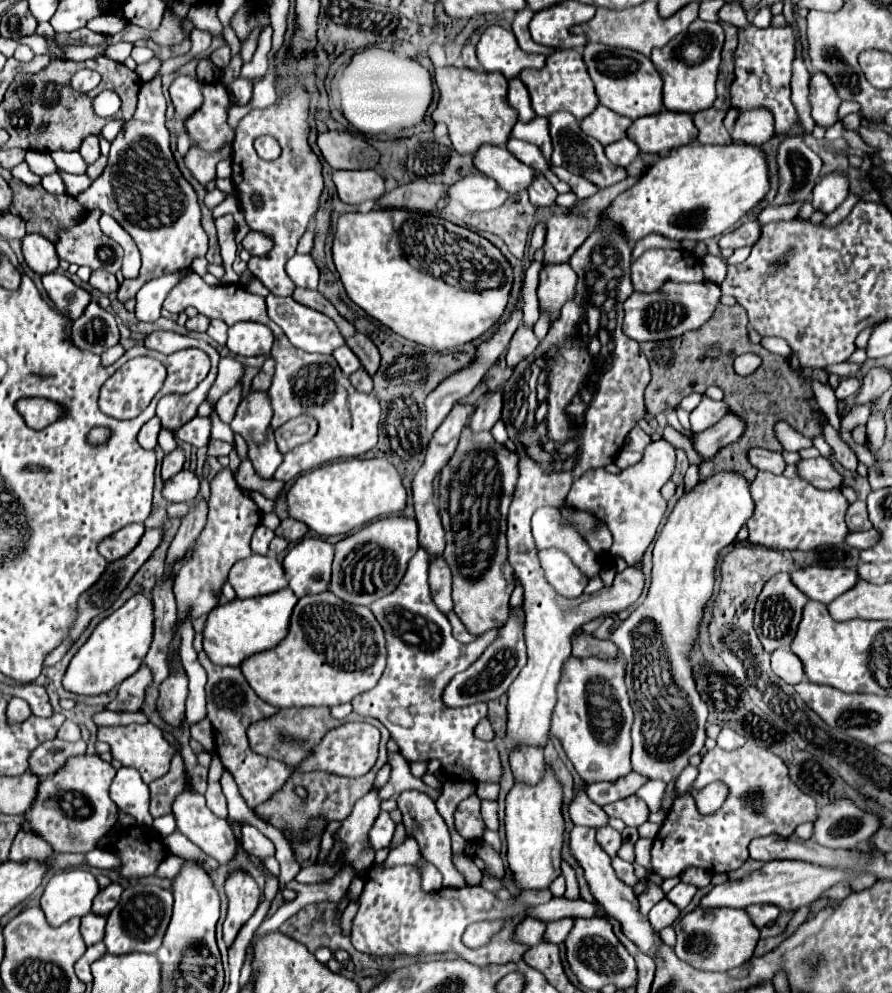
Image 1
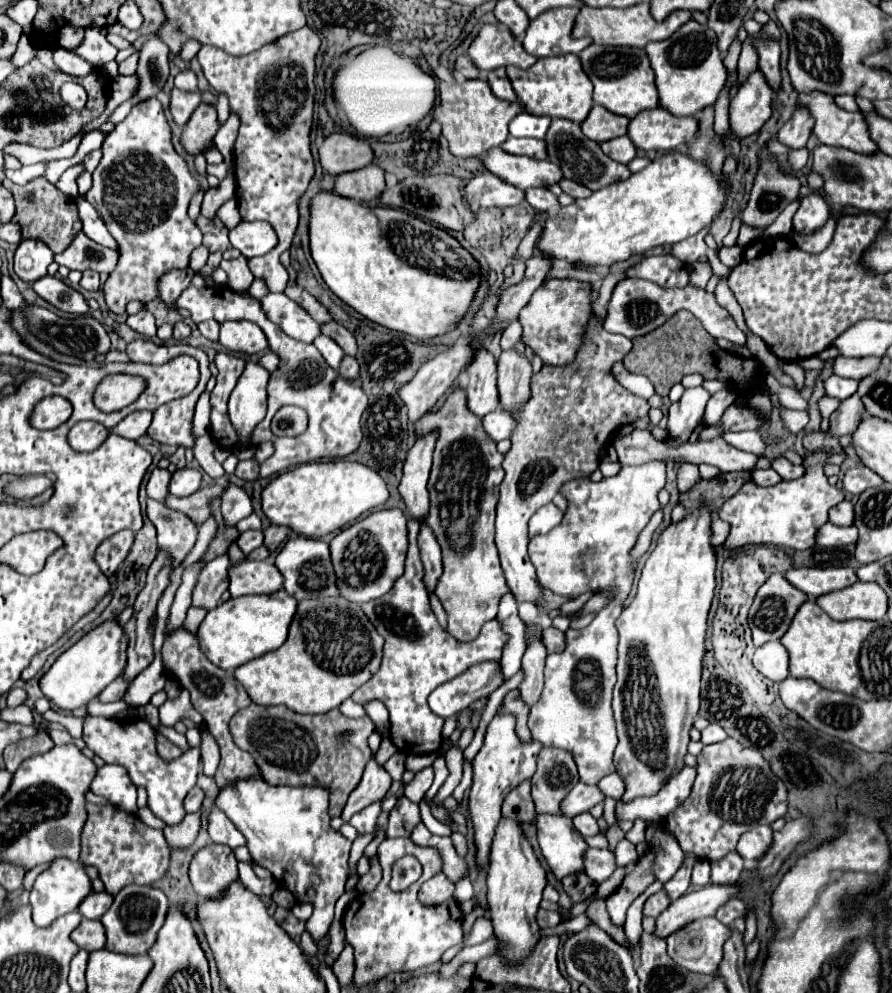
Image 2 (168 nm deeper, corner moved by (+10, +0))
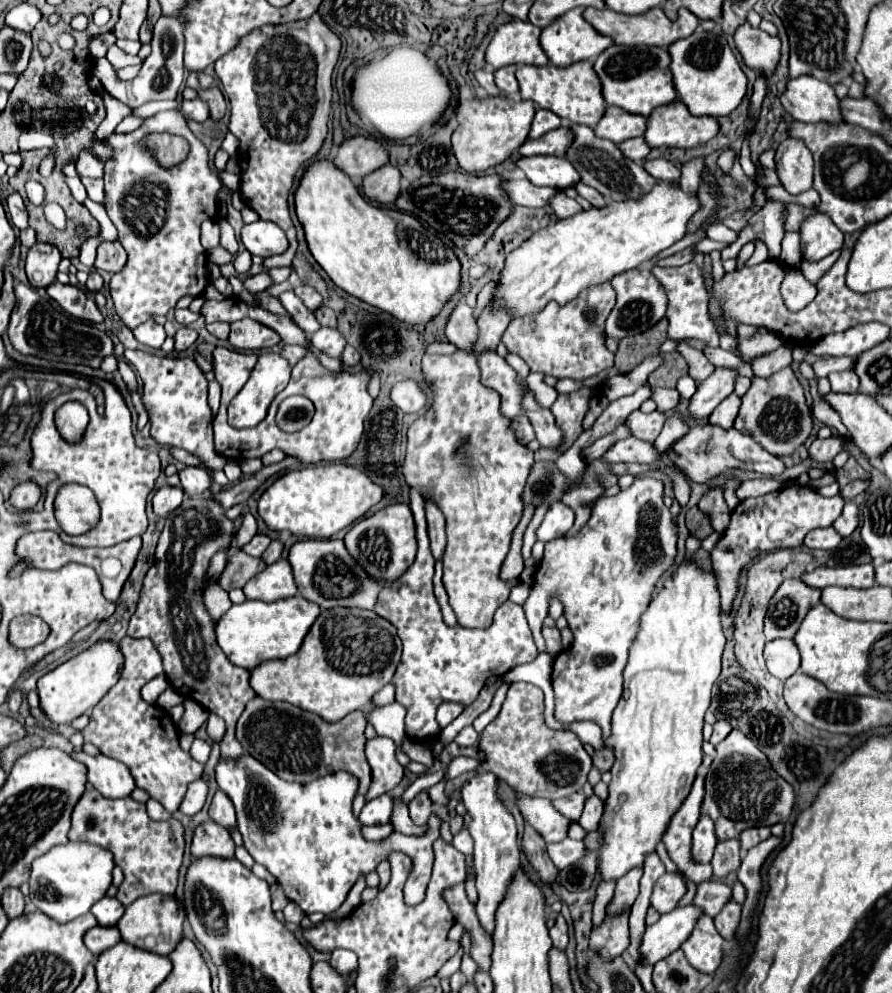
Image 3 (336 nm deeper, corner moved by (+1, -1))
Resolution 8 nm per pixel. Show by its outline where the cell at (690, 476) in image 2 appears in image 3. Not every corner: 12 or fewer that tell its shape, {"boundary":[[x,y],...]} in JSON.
{"boundary":[[713,489],[699,501],[715,531],[723,533],[731,511],[721,489]]}

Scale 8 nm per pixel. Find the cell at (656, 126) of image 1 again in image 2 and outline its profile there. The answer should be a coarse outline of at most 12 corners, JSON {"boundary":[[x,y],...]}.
{"boundary":[[664,108],[640,112],[628,138],[640,150],[676,150],[698,130],[696,118]]}

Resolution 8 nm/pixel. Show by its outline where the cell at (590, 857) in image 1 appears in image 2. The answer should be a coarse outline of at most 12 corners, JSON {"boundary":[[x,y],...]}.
{"boundary":[[540,814],[538,844],[562,880],[584,870],[572,818]]}

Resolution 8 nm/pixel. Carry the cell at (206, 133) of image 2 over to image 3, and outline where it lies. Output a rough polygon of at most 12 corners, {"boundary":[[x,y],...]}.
{"boundary":[[217,85],[197,89],[197,97],[209,103],[211,119],[225,115],[225,97]]}

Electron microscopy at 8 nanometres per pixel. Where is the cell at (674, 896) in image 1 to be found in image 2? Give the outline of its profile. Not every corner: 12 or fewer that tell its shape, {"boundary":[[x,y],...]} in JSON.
{"boundary":[[686,854],[684,866],[664,884],[670,900],[686,894],[694,854]]}

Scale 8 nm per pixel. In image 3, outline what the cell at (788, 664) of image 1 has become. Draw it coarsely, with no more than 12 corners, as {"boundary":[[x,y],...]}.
{"boundary":[[793,639],[767,641],[769,673],[785,681],[799,669]]}

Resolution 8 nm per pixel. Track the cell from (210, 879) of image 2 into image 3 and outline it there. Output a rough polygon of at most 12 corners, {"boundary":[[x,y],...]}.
{"boundary":[[215,821],[195,827],[191,855],[231,859],[235,843]]}

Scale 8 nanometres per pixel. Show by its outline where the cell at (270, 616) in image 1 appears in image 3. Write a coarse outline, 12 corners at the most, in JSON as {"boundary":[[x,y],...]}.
{"boundary":[[299,595],[233,605],[215,627],[255,669],[299,651],[319,607]]}

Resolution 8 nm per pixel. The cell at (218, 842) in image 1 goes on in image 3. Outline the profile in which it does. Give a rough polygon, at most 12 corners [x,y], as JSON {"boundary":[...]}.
{"boundary":[[123,637],[119,683],[81,731],[169,813],[203,765],[169,713],[141,699],[163,673],[151,639]]}

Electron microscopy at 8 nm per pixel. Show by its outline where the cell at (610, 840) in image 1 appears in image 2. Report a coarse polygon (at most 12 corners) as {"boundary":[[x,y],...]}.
{"boundary":[[590,812],[574,816],[574,826],[584,838],[600,834]]}

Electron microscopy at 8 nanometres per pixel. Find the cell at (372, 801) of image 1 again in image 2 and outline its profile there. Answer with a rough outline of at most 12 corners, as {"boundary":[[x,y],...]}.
{"boundary":[[372,760],[352,790],[342,820],[386,796],[390,774]]}

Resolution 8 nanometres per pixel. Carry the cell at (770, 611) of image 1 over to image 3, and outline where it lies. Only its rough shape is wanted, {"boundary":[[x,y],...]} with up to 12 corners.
{"boundary":[[801,579],[781,583],[765,637],[793,639],[821,591]]}

